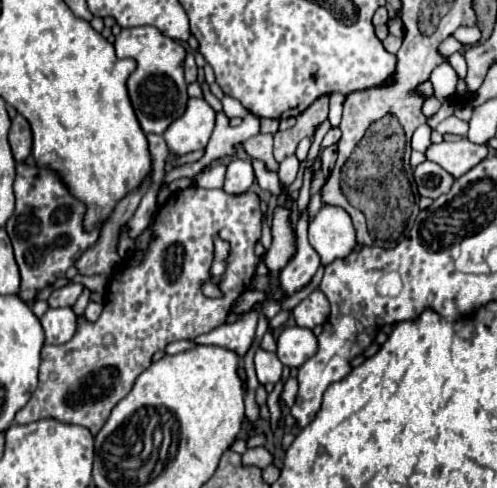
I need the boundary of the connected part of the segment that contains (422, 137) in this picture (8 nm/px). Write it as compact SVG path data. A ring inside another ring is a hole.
M423 124L415 130L411 146L413 150L419 150L419 152L425 152L431 146L431 126L429 124Z

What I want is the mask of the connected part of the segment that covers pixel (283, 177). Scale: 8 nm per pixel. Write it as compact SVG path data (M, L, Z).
M297 156L285 158L285 162L281 162L281 166L279 166L279 182L281 182L281 186L287 188L295 180L297 172L299 172L299 160L297 160Z

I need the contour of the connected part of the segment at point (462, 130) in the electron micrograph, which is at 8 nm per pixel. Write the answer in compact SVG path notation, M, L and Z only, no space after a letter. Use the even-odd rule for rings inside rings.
M449 116L445 118L436 128L436 131L440 134L454 134L465 137L467 135L469 125L467 122L455 118L455 116Z

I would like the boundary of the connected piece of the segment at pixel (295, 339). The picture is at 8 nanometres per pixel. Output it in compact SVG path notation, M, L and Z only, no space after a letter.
M285 328L277 340L277 356L285 366L299 368L317 352L317 336L309 328Z

